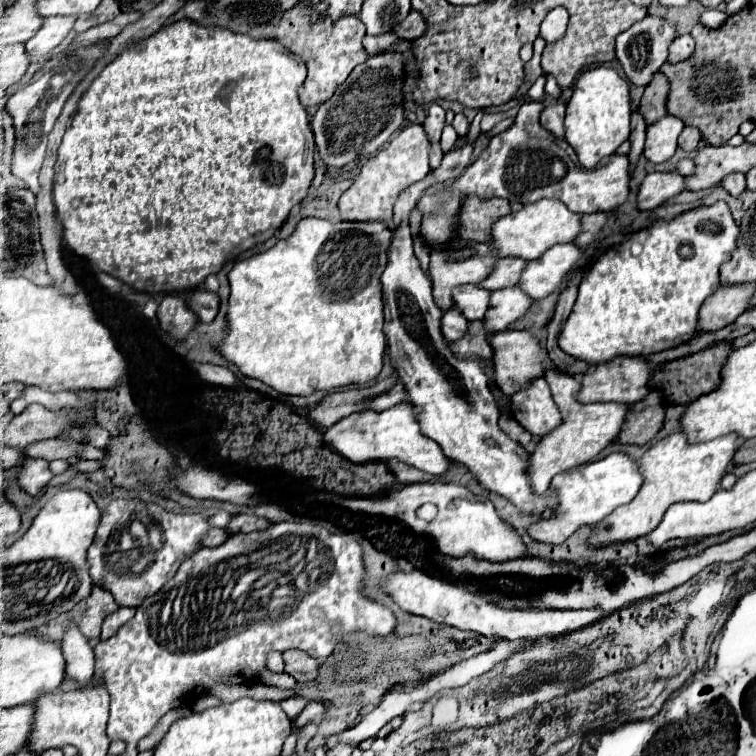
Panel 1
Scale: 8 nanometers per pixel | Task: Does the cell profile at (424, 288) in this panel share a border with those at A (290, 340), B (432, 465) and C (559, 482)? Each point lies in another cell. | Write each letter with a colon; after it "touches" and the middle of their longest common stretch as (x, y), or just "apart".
A: touches (381, 292)
B: touches (422, 431)
C: touches (555, 503)

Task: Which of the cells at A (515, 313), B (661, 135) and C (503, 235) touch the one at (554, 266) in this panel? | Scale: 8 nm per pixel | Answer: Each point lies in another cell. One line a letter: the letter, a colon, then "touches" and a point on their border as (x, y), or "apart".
A: touches (524, 293)
B: apart
C: touches (549, 248)

